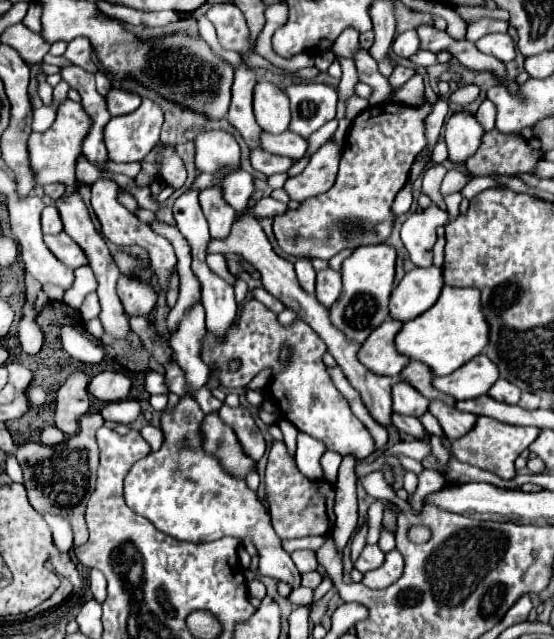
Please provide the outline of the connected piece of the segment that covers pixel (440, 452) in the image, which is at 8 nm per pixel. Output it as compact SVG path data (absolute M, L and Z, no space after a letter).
M443 435L442 437L430 436L430 444L432 447L433 455L438 459L438 463L440 463L440 472L444 473L444 469L446 469L446 463L448 463L448 459L450 458L450 452L443 445L443 441L447 438Z

